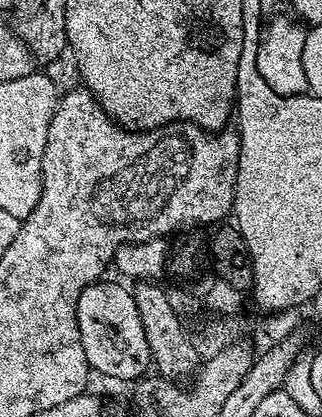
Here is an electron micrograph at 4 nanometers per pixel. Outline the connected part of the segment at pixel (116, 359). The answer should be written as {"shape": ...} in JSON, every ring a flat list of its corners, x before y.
{"shape":[[94,282,78,297,76,316,80,328,80,340,84,344,84,356,91,371,107,374,110,380,132,380,138,377,147,354,144,326,136,308,136,300,129,289,114,282]]}

